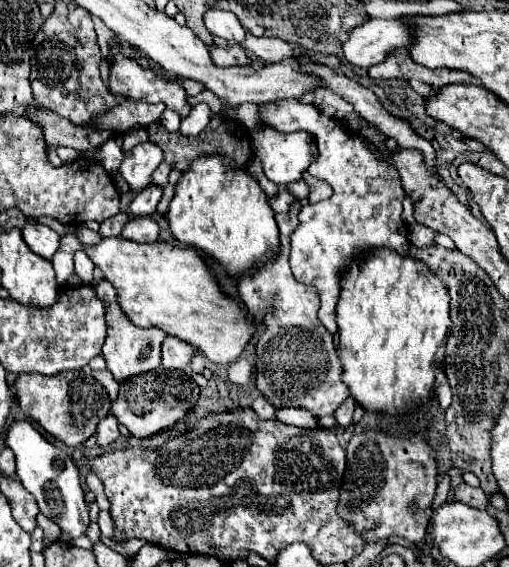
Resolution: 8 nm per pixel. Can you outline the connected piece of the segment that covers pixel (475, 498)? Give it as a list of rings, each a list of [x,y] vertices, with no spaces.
[[[461,483],[455,491],[453,491],[455,499],[461,499],[467,505],[473,505],[477,509],[485,509],[489,505],[489,497],[485,495],[485,491],[481,487],[469,487],[467,483]]]

